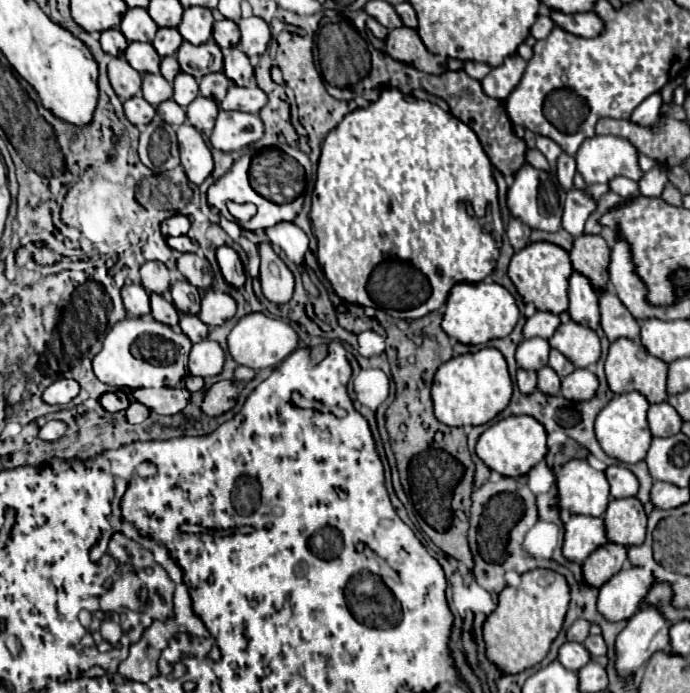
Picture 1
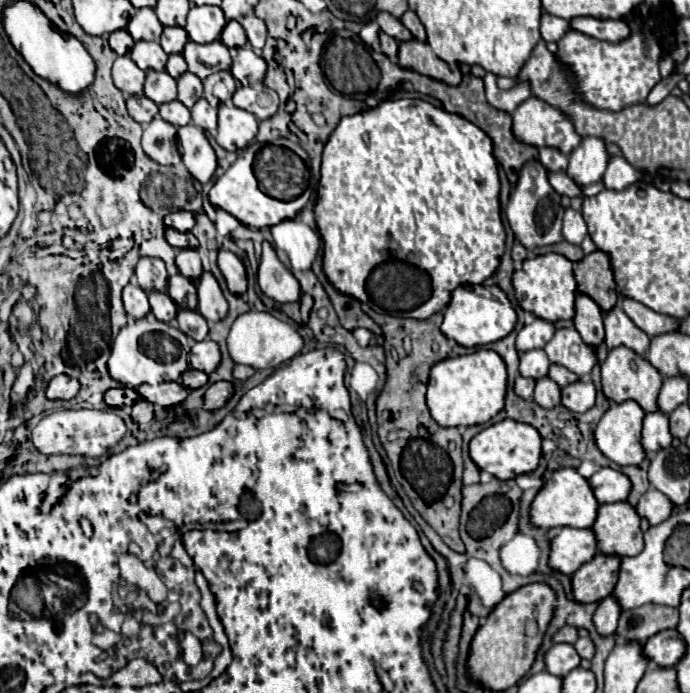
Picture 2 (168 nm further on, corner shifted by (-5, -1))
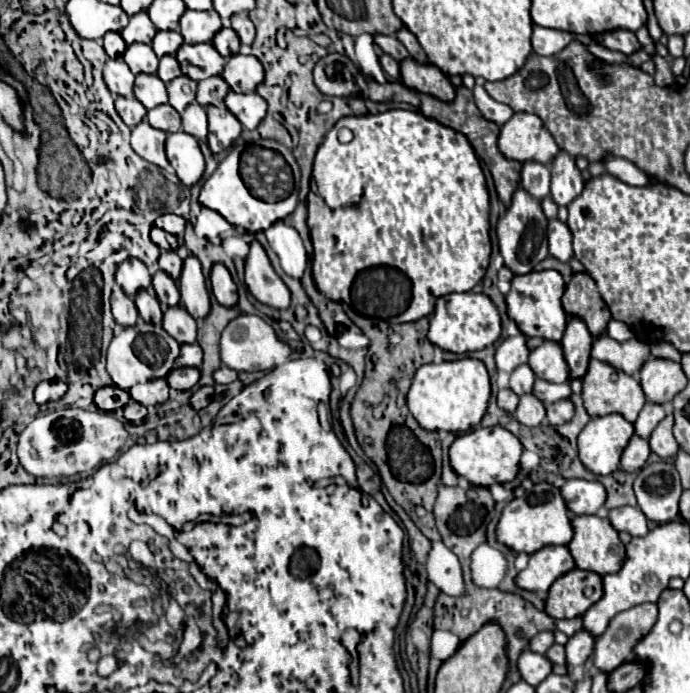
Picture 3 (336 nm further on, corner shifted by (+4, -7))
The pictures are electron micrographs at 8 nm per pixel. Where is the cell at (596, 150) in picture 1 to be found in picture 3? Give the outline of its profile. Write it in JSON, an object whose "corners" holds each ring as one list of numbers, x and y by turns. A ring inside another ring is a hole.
{"corners":[[561,150,551,162,551,198,559,206,567,206,583,192,583,188,585,180,575,164,575,158,569,152]]}

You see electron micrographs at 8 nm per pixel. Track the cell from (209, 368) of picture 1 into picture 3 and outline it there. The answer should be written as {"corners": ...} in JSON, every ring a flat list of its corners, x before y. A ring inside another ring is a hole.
{"corners":[[183,344,181,346,181,354,175,362,177,368,185,368,185,366,191,366,191,368,199,368,203,362,203,350,199,344]]}

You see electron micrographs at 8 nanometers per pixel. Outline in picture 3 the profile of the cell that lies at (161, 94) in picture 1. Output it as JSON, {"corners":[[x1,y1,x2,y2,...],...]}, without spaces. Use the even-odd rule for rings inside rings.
{"corners":[[139,74,135,80,135,96,147,108,167,102,167,88,157,74]]}

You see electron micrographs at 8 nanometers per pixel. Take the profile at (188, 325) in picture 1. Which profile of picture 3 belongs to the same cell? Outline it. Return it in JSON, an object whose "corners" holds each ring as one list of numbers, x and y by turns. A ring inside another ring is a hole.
{"corners":[[183,306,167,308,163,314,163,328,181,344,193,344,197,338,197,324]]}

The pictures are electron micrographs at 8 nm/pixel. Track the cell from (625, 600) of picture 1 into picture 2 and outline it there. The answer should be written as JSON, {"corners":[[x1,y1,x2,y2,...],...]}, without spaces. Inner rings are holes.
{"corners":[[608,596,608,598,604,598,598,604,592,622,594,622,594,626,596,626,596,630,598,630,600,636,610,636,610,634,616,632,618,618,620,618,620,606,614,600,614,596]]}

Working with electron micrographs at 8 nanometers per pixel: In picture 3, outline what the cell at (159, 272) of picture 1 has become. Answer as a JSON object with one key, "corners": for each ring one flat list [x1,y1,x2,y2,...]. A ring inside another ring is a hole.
{"corners":[[137,258,125,260,119,266,119,270,115,274,115,280,125,290,125,294,129,294,131,298,135,298,135,294,139,290,149,290,151,292,151,274,149,274,147,266]]}

